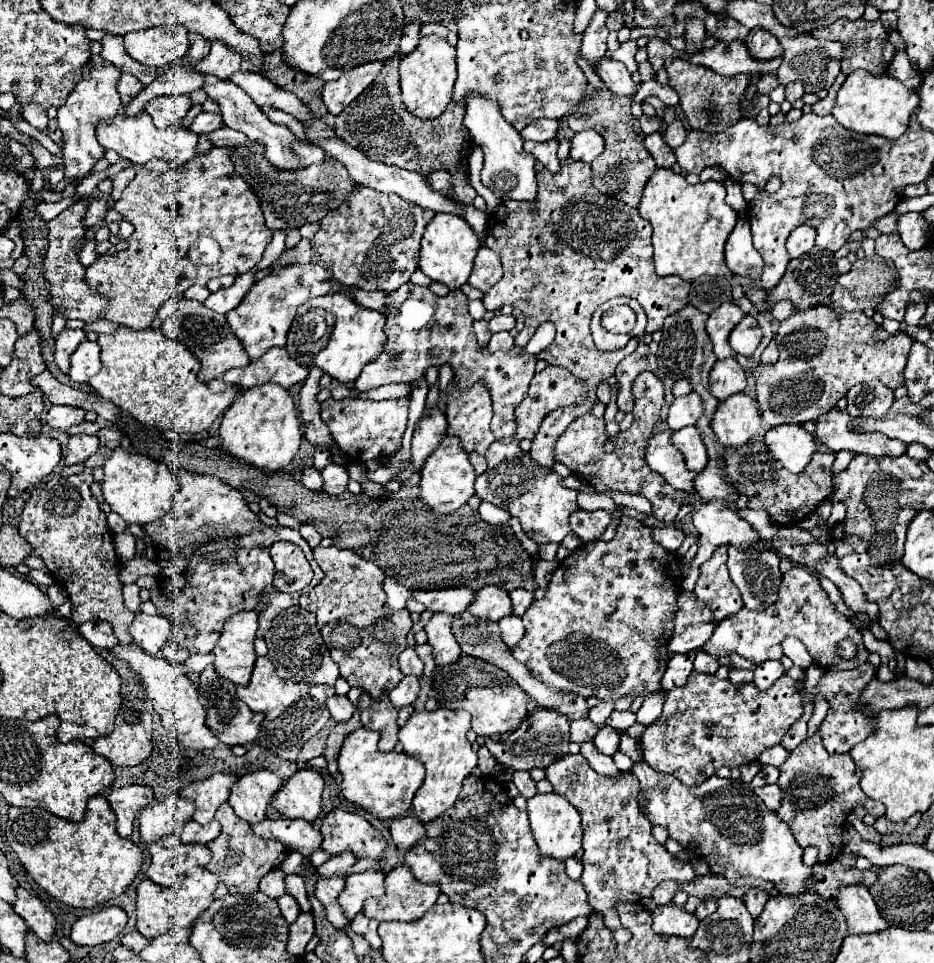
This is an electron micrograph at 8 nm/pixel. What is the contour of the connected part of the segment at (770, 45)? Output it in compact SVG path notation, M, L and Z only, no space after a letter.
M762 29L752 31L746 39L746 45L748 45L748 51L756 59L762 59L762 61L770 61L770 59L782 55L782 45L778 43L778 39Z

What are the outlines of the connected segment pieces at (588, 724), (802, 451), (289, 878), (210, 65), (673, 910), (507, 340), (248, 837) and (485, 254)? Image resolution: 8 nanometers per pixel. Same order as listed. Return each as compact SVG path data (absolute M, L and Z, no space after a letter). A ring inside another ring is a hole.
M578 719L570 723L570 733L572 733L574 743L584 743L584 741L594 739L594 735L598 733L598 727L590 719Z
M778 425L770 429L764 437L770 455L780 461L790 473L800 473L806 469L812 453L816 453L814 435L806 433L802 425Z
M286 875L286 893L290 893L300 903L302 911L312 909L306 887L304 887L304 879L300 875Z
M214 41L206 59L196 63L196 69L204 75L216 75L218 79L230 79L236 71L240 71L240 57L232 53L222 41Z
M668 903L664 907L656 907L652 911L654 931L660 935L678 935L678 937L692 937L698 929L698 919L694 913L688 913L684 907L676 903Z
M502 331L502 333L492 335L492 341L490 341L490 349L492 349L492 351L508 351L508 349L512 349L512 347L514 347L514 343L512 343L510 333Z
M228 803L220 805L216 819L222 823L222 833L214 841L208 843L208 849L212 851L212 859L206 865L206 869L216 873L228 885L232 895L236 895L236 893L256 893L260 879L268 871L276 869L286 859L288 849L284 849L284 845L280 845L278 841L268 841L268 839L262 839L262 837L256 837L252 833L250 825L244 819L236 817L234 809Z
M480 247L476 261L474 261L474 269L470 275L470 285L480 289L482 293L486 293L492 285L496 285L502 277L502 265L500 265L500 255L494 253L488 247Z

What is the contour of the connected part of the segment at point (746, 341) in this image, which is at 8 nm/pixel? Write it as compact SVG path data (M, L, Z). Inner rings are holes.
M744 315L742 321L736 325L736 329L732 329L728 341L730 341L730 347L736 353L740 353L744 357L752 357L760 339L762 339L762 331L760 331L760 325L758 325L756 317Z

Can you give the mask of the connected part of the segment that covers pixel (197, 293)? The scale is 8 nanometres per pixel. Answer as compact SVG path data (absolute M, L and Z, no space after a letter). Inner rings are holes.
M192 285L190 289L186 289L186 293L184 293L188 299L196 299L196 301L206 301L208 299L208 295L210 295L210 291L208 291L208 287L206 285Z

